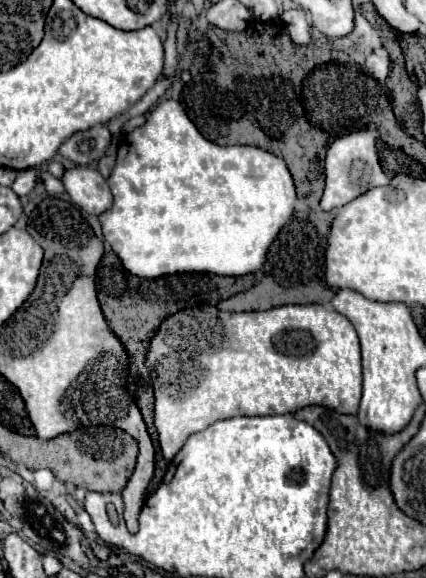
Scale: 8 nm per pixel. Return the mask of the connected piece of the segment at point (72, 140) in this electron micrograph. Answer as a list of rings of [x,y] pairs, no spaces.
[[[104,124],[94,126],[84,132],[76,132],[70,136],[62,146],[60,154],[64,158],[70,158],[70,162],[80,166],[96,166],[96,162],[106,154],[110,146],[110,132]]]

